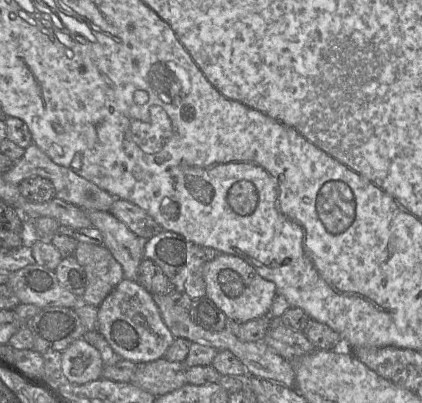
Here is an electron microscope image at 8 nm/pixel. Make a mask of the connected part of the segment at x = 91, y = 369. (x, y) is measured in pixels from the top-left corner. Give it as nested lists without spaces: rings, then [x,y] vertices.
[[[84,338],[72,342],[63,352],[63,377],[73,384],[85,384],[102,378],[104,364],[98,349]]]

